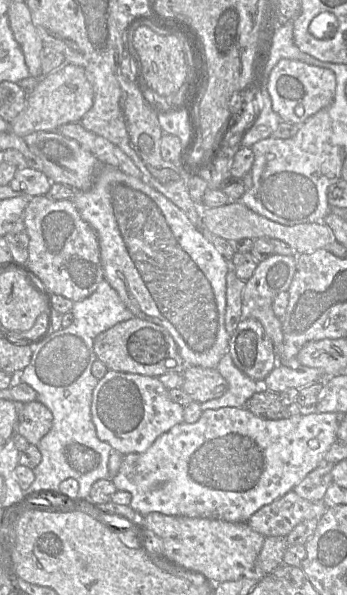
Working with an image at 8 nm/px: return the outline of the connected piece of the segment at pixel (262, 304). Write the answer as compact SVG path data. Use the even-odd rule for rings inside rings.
M273 254L257 264L253 275L245 282L245 288L242 292L241 319L255 318L262 324L266 334L273 343L277 357L282 353L283 332L281 319L275 315L272 303L277 294L288 291L295 270L296 258L293 256Z

